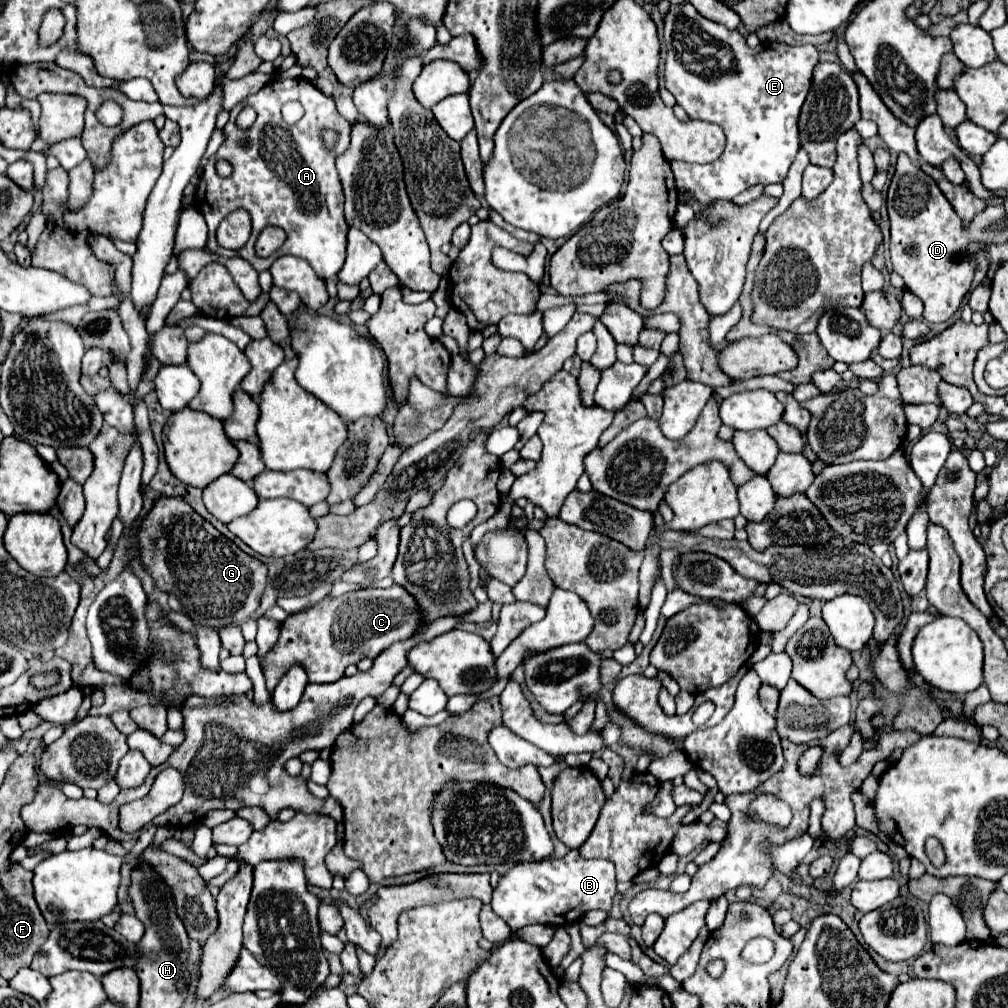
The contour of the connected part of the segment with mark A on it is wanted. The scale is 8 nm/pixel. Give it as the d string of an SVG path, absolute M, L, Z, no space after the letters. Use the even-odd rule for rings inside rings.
M304 78L276 80L254 96L242 100L232 112L224 126L224 142L214 156L210 156L202 186L198 184L194 192L194 208L200 210L208 224L208 250L222 256L240 254L252 264L256 272L268 270L270 264L284 254L294 254L310 262L314 272L326 280L336 278L346 258L346 234L348 224L344 220L344 196L342 184L334 160L350 144L350 122L346 122L330 96L324 96L316 86ZM286 102L300 102L304 106L304 116L296 124L286 124L282 120L282 106ZM244 106L254 106L258 112L256 122L248 130L236 126L236 116ZM322 130L334 130L338 142L334 148L326 148L322 140ZM226 160L232 164L234 172L228 178L218 176L216 162ZM234 210L246 210L252 218L252 236L240 252L226 250L216 242L216 228ZM266 226L280 226L286 232L286 242L268 258L260 258L254 250L256 238Z

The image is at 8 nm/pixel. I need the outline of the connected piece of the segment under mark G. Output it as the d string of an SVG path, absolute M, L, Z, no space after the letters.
M162 496L154 504L138 528L138 550L156 586L164 592L174 592L184 610L196 620L220 618L224 624L240 626L260 606L266 586L266 566L242 552L182 500Z

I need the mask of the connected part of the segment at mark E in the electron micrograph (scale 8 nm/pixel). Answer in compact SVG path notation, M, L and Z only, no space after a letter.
M692 4L672 6L664 16L664 42L668 48L664 84L674 94L676 102L686 110L690 118L718 124L726 134L726 148L716 162L688 164L670 162L680 192L680 202L688 204L682 194L694 198L700 206L710 206L718 200L732 200L750 186L776 184L788 174L794 162L798 144L798 112L806 100L812 84L812 70L818 64L818 50L812 44L788 46L782 42L762 42L756 48L748 48L744 36L738 30L728 30L722 24L714 24L700 16Z

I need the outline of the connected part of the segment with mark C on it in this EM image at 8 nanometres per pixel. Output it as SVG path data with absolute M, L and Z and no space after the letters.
M398 584L384 590L368 588L368 590L336 596L336 598L324 598L304 612L290 614L282 622L276 646L264 658L260 658L264 678L266 678L266 688L268 692L272 692L280 682L280 678L284 676L284 672L288 672L294 664L306 668L308 684L336 682L338 678L344 676L346 666L356 664L362 658L376 658L382 652L382 648L388 648L388 644L394 644L394 640L406 640L414 636L414 628L418 628L418 608L414 608L414 598L406 594L406 590Z

